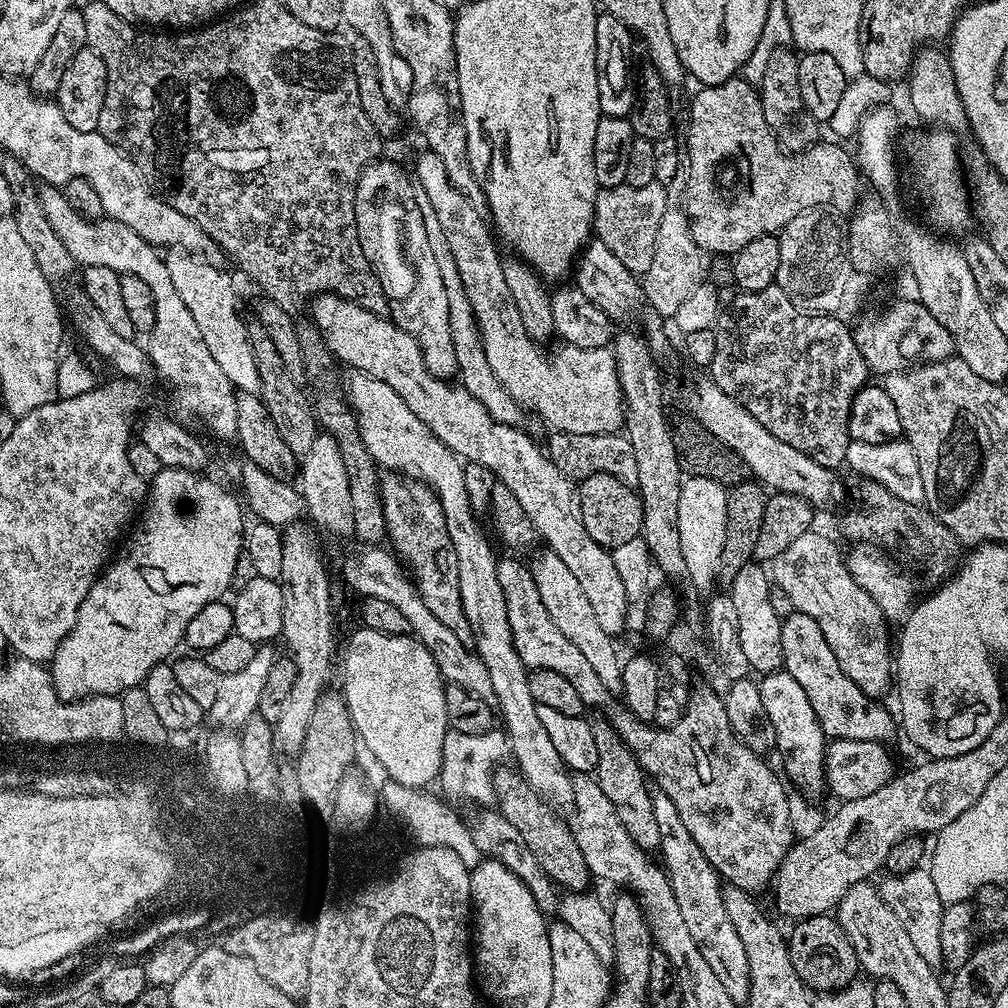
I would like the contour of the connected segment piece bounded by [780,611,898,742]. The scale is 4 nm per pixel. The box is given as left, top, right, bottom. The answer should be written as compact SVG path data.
M794 611L780 622L782 626L782 654L784 655L783 671L790 674L790 678L795 678L802 685L802 690L806 690L806 699L810 702L810 707L814 709L814 714L822 726L825 737L838 740L878 740L888 742L895 732L898 732L898 724L886 709L880 705L881 701L876 698L869 698L865 692L855 684L838 666L838 658L834 658L834 650L826 642L826 634L822 634L822 626L810 618L810 614L802 614Z

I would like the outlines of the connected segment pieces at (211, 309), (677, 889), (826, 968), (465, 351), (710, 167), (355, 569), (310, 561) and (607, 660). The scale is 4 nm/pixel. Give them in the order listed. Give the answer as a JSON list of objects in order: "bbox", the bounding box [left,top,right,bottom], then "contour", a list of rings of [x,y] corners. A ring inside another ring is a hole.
[{"bbox":[167,254,259,393],"contour":[[[172,254],[167,257],[167,262],[174,290],[182,294],[182,302],[186,302],[186,310],[190,310],[194,322],[198,322],[198,330],[202,330],[202,342],[206,342],[222,374],[230,378],[237,393],[259,393],[258,362],[254,362],[254,350],[248,337],[249,325],[244,324],[240,317],[240,308],[236,305],[236,288],[231,278],[223,272],[225,269],[199,254]]]},{"bbox":[649,787,750,1006],"contour":[[[653,787],[649,791],[650,802],[654,806],[654,819],[658,822],[660,831],[659,855],[664,855],[662,867],[668,874],[668,881],[674,890],[674,898],[678,900],[678,910],[682,910],[682,919],[690,929],[690,938],[702,950],[702,958],[718,974],[718,982],[722,982],[726,994],[737,1006],[748,1003],[750,994],[750,972],[746,962],[746,952],[738,932],[734,930],[734,922],[730,922],[730,914],[726,914],[724,891],[721,877],[716,875],[710,866],[706,854],[698,850],[698,842],[690,838],[690,830],[682,826],[682,818],[678,818],[678,809],[674,802],[666,798],[666,790]]]},{"bbox":[787,915,861,993],"contour":[[[831,915],[806,916],[791,925],[792,933],[787,933],[790,962],[805,986],[815,993],[836,992],[857,979],[861,971],[854,946],[842,930],[839,920]],[[815,989],[815,990],[814,990]]]},{"bbox":[420,200,522,425],"contour":[[[420,200],[420,209],[422,210],[422,222],[426,222],[426,239],[430,241],[430,251],[434,254],[434,259],[438,262],[438,271],[442,277],[442,286],[446,289],[446,303],[450,309],[450,338],[454,341],[454,355],[458,357],[459,383],[474,398],[486,406],[486,410],[498,422],[519,425],[522,409],[516,400],[498,382],[494,370],[490,370],[490,362],[486,362],[486,350],[482,346],[480,331],[474,318],[474,310],[470,306],[470,298],[466,298],[466,286],[462,286],[462,274],[458,274],[458,266],[454,262],[454,254],[450,254],[450,242],[446,242],[446,233],[438,223],[438,217],[434,214],[430,202]]]},{"bbox":[682,78,862,257],"contour":[[[733,78],[722,82],[721,84],[709,84],[699,89],[700,93],[692,100],[692,109],[688,112],[688,144],[686,140],[686,167],[688,170],[688,185],[682,194],[682,207],[684,213],[688,215],[690,222],[690,230],[694,242],[700,248],[701,253],[708,254],[713,252],[716,256],[731,257],[733,254],[742,250],[743,247],[749,246],[756,238],[762,238],[763,235],[779,234],[790,222],[790,218],[798,218],[798,214],[803,212],[811,212],[813,210],[831,210],[837,214],[851,213],[856,207],[856,203],[862,195],[862,187],[860,188],[860,178],[862,182],[862,172],[858,167],[857,159],[851,151],[848,152],[843,148],[843,143],[834,142],[836,144],[824,144],[825,142],[817,142],[812,147],[807,148],[805,152],[797,154],[789,154],[781,148],[776,140],[776,135],[770,130],[770,126],[766,126],[766,114],[762,114],[762,102],[760,101],[760,93],[755,87],[743,78]]]},{"bbox":[342,546,495,702],"contour":[[[355,546],[349,550],[342,562],[342,576],[345,582],[357,592],[357,597],[382,598],[382,602],[390,602],[398,611],[406,617],[408,632],[415,639],[430,650],[434,662],[438,666],[440,675],[450,684],[457,684],[474,694],[478,698],[489,702],[495,701],[494,686],[490,682],[490,674],[486,666],[480,661],[480,657],[462,639],[438,622],[430,610],[426,610],[426,602],[422,602],[420,592],[405,565],[387,547],[384,546]]]},{"bbox":[272,523,335,753],"contour":[[[293,523],[283,529],[282,535],[282,574],[280,575],[280,589],[284,595],[284,631],[282,641],[286,647],[287,655],[292,657],[296,667],[294,686],[290,686],[290,694],[282,701],[275,720],[272,721],[272,746],[278,753],[299,752],[302,742],[306,738],[306,726],[310,726],[310,714],[321,692],[325,691],[328,680],[328,671],[332,668],[332,654],[334,652],[335,632],[332,630],[332,594],[329,591],[328,572],[324,569],[324,562],[316,550],[316,542],[308,533],[305,523]]]},{"bbox":[530,550,623,696],"contour":[[[551,550],[538,557],[530,564],[532,577],[538,587],[538,594],[542,599],[543,606],[549,611],[550,618],[554,621],[554,626],[562,631],[562,634],[573,642],[574,646],[585,655],[586,662],[594,668],[598,678],[602,679],[602,684],[606,686],[613,696],[620,696],[622,692],[621,670],[623,668],[620,657],[616,652],[615,639],[607,635],[599,621],[595,618],[594,610],[590,607],[585,594],[582,593],[578,578],[567,569],[566,562],[558,558]]]}]

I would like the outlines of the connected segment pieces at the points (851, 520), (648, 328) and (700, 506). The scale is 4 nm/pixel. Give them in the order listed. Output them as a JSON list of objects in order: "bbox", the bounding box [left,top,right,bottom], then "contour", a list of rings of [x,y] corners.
[{"bbox":[844,476,961,586],"contour":[[[856,476],[853,481],[848,488],[848,496],[853,500],[852,508],[844,512],[844,532],[852,542],[875,544],[897,561],[909,560],[917,564],[924,568],[924,576],[932,586],[943,584],[961,567],[960,540],[928,507],[902,502],[902,498],[894,498],[886,486],[878,486],[878,482],[868,480],[865,476]]]},{"bbox":[574,238,668,354],"contour":[[[592,238],[584,245],[574,264],[574,286],[598,306],[613,322],[620,320],[637,320],[641,324],[643,335],[653,353],[661,354],[668,348],[668,336],[664,333],[665,321],[648,305],[641,277],[637,273],[626,270],[622,262],[606,246],[606,242]]]},{"bbox":[678,476,727,596],"contour":[[[688,476],[681,486],[678,503],[680,550],[686,561],[689,583],[702,596],[711,593],[718,580],[722,548],[726,542],[727,501],[727,489],[713,479]]]}]

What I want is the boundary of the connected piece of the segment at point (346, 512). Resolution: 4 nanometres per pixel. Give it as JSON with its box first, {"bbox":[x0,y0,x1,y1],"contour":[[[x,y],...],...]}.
{"bbox":[298,434,354,536],"contour":[[[317,434],[310,454],[306,454],[298,464],[298,491],[306,516],[324,532],[332,536],[352,536],[354,516],[350,514],[350,484],[346,478],[346,468],[342,466],[342,454],[338,442],[327,434]]]}

